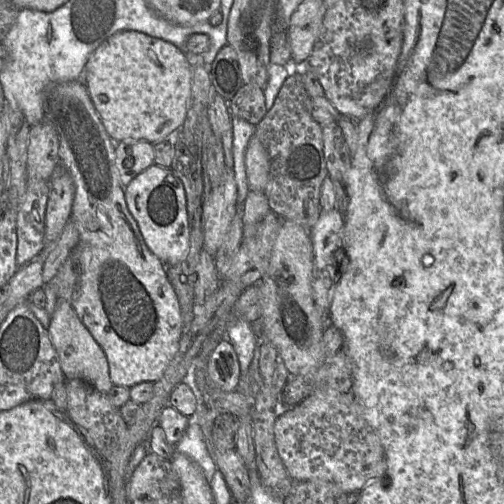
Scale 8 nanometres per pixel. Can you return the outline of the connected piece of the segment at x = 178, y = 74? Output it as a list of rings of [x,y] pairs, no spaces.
[[[123,31],[106,39],[88,58],[82,80],[108,135],[115,141],[136,139],[152,144],[174,135],[182,128],[191,94],[193,67],[174,44],[137,31]]]

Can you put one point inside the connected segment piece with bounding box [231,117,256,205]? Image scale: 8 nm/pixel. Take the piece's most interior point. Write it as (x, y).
(242, 130)

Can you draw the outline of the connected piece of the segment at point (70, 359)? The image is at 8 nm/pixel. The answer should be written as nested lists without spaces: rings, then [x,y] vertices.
[[[58,298],[55,311],[47,328],[50,340],[55,348],[62,372],[67,380],[80,379],[101,393],[108,394],[113,384],[109,377],[106,356],[89,330],[77,316],[71,302]]]

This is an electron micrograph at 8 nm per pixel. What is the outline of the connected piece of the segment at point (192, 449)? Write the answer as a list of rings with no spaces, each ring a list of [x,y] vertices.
[[[191,418],[186,432],[174,447],[175,452],[182,453],[194,461],[206,480],[211,483],[217,468],[208,453],[202,430],[195,418]]]

